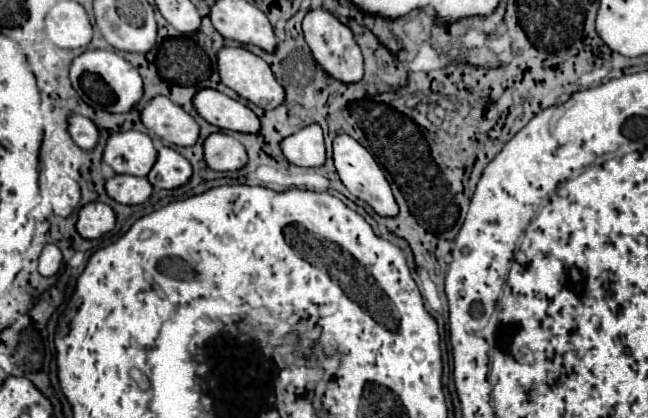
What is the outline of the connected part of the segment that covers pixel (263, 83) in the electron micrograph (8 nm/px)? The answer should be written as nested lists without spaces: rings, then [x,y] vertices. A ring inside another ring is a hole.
[[[222,47],[216,57],[218,57],[220,81],[226,87],[230,87],[232,91],[236,91],[240,97],[244,97],[246,101],[250,101],[262,109],[274,109],[284,101],[284,87],[274,79],[268,63],[264,59],[260,59],[258,55],[250,53],[244,47]]]

